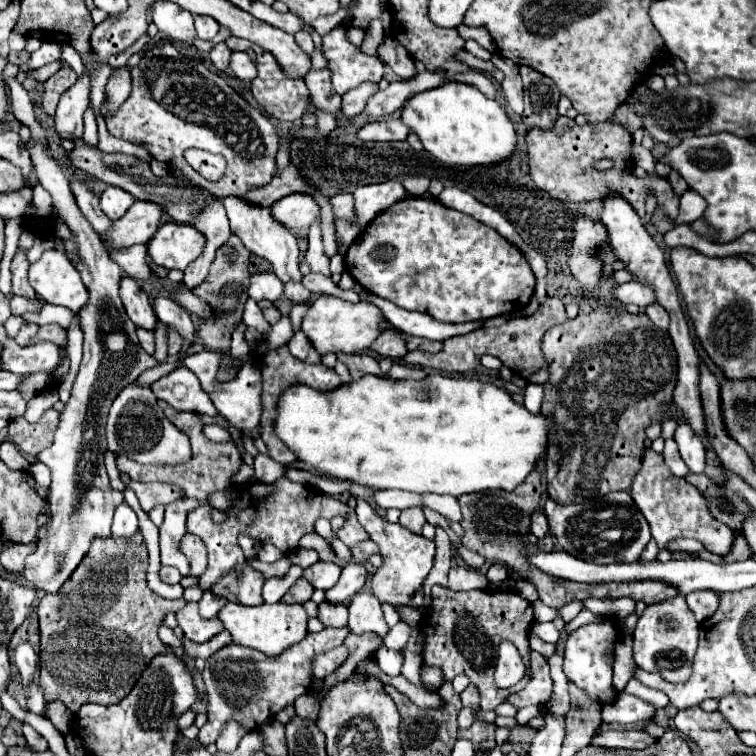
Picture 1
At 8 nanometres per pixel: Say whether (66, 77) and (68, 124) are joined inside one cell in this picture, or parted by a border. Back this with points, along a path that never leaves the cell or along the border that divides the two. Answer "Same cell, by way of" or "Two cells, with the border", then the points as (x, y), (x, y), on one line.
Two cells, with the border (55, 116), (57, 105), (59, 104), (60, 98), (64, 95), (64, 92), (67, 92), (77, 82), (77, 79)

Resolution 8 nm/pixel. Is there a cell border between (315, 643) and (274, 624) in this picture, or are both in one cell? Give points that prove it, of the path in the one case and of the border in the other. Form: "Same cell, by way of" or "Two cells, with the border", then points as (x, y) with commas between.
Two cells, with the border (233, 643), (275, 658), (280, 657), (280, 654), (283, 654), (287, 649), (291, 649), (298, 642), (303, 641), (309, 632)

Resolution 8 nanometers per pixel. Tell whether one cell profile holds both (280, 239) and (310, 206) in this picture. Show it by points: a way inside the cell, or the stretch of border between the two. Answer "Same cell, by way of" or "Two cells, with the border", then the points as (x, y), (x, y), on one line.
Two cells, with the border (270, 207), (273, 221), (281, 224), (281, 227), (288, 230), (292, 234), (293, 239), (297, 240), (300, 256)

